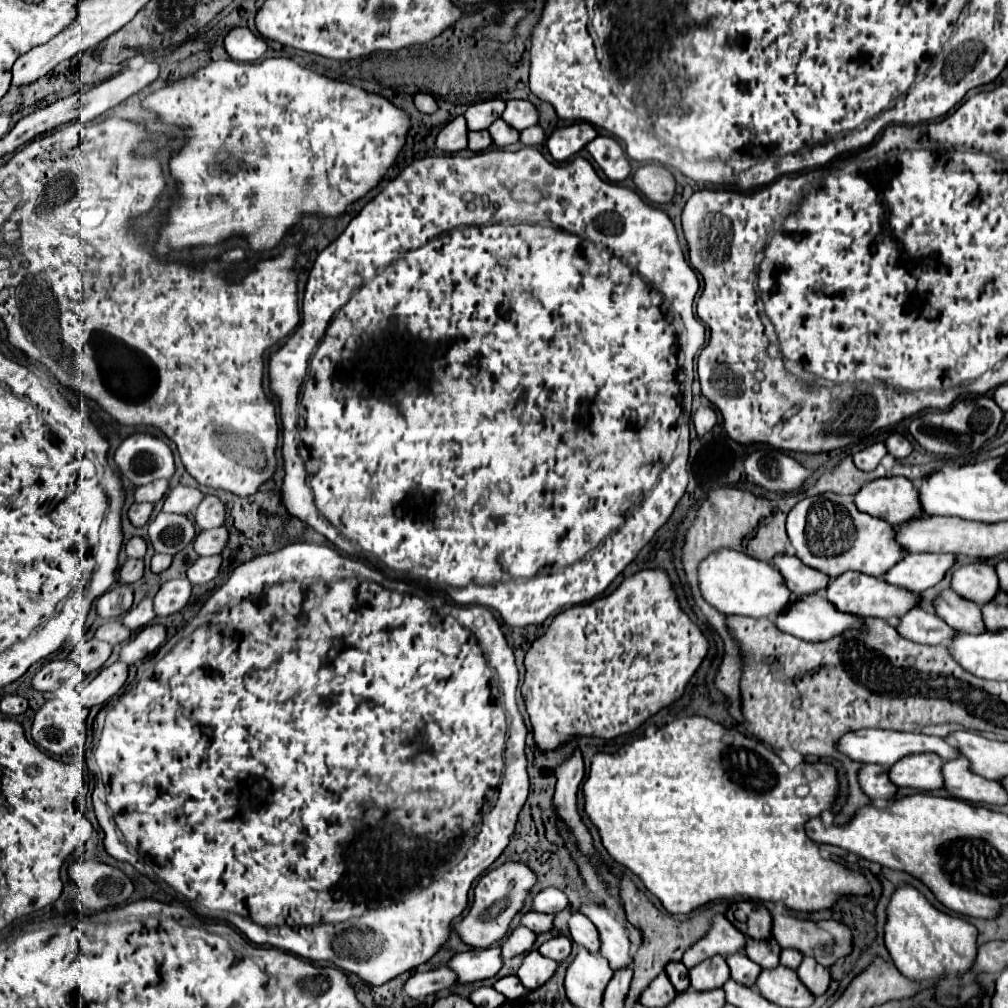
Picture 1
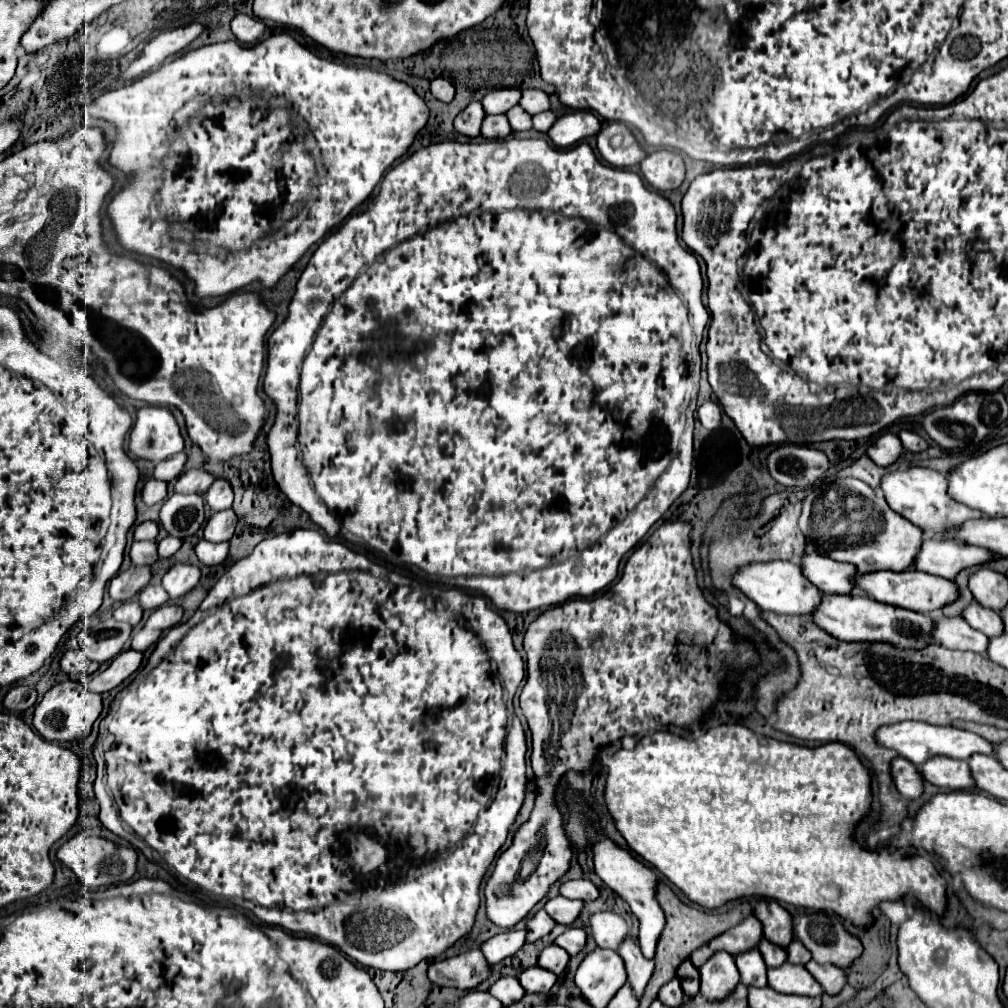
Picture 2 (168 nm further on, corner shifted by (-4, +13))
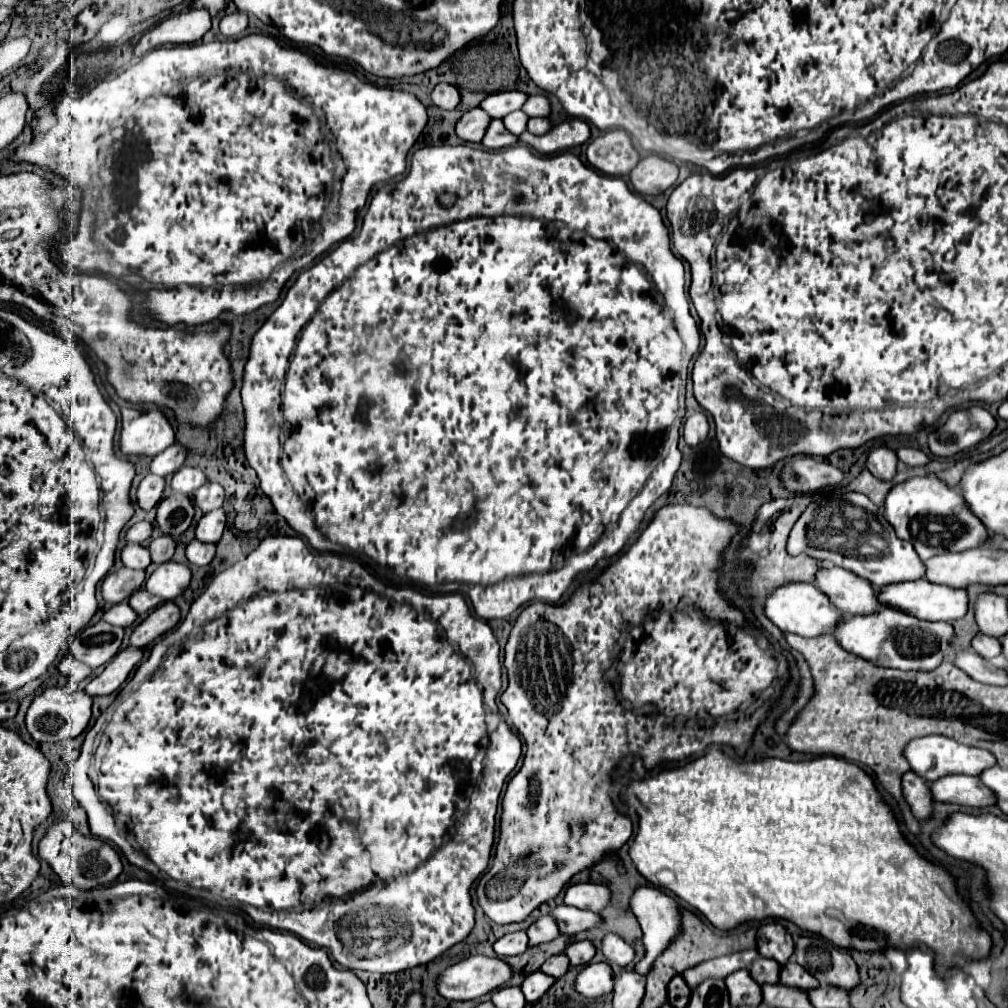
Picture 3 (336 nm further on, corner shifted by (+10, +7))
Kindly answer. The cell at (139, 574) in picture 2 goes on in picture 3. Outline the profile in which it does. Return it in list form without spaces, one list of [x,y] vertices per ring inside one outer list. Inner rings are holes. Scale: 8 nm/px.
[[[120,568],[116,572],[110,572],[102,586],[102,598],[110,604],[124,602],[130,594],[134,594],[140,586],[144,584],[144,570],[130,570],[130,568]]]

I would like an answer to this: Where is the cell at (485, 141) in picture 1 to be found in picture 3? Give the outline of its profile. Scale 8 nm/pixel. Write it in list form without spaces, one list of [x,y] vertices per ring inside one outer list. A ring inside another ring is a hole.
[[[492,120],[486,128],[486,134],[482,138],[482,146],[488,148],[488,150],[498,150],[498,148],[506,148],[506,146],[512,146],[516,144],[518,138],[514,138],[504,126],[500,120]]]

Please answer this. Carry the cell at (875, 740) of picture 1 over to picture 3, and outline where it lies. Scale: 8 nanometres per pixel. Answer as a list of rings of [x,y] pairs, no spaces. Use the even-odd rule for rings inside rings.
[[[940,734],[912,738],[906,744],[906,748],[904,748],[904,758],[908,760],[912,772],[920,774],[928,782],[932,782],[934,778],[940,778],[942,774],[970,774],[970,776],[978,776],[982,770],[986,770],[986,768],[996,764],[994,754],[990,754],[988,750],[966,746],[966,744],[956,742],[954,738],[940,736]]]

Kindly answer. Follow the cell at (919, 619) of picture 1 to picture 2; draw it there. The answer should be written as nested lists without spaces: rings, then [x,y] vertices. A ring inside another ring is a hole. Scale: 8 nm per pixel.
[[[940,618],[934,626],[934,638],[942,642],[942,646],[952,650],[968,650],[986,656],[988,636],[974,630],[964,618]]]

